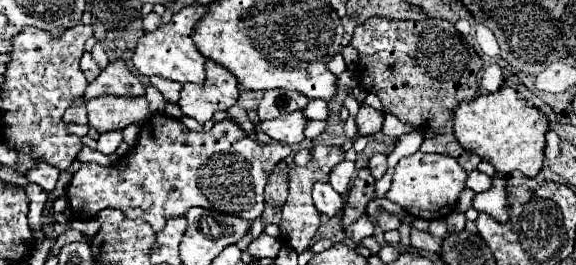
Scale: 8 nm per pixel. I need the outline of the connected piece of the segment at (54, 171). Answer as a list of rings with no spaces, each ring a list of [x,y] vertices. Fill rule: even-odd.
[[[39,163],[31,169],[31,173],[27,173],[27,179],[31,183],[41,185],[45,191],[53,191],[57,185],[57,177],[59,177],[59,169],[47,163]]]

